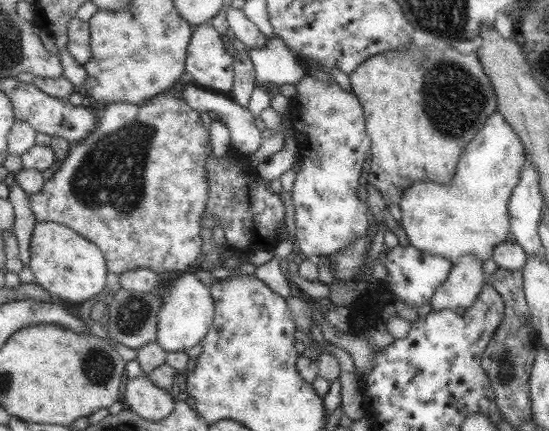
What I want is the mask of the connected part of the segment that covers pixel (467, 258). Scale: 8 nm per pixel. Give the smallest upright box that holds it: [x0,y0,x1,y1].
[429,253,486,312]

